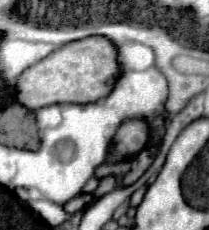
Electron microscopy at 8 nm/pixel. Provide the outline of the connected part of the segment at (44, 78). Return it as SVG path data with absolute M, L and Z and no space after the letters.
M86 37L72 41L28 67L18 79L18 101L36 111L54 103L94 103L108 97L120 77L118 49L106 37Z

